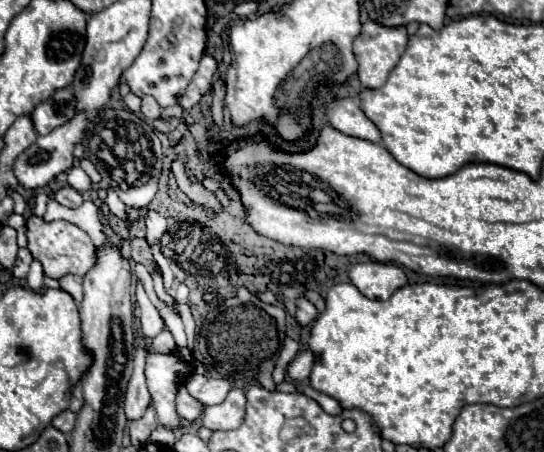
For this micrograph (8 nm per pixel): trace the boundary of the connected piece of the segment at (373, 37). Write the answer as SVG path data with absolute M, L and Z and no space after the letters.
M366 21L362 33L354 41L354 57L358 61L358 79L362 89L380 89L392 67L400 61L400 55L404 55L406 45L406 27L388 29Z

